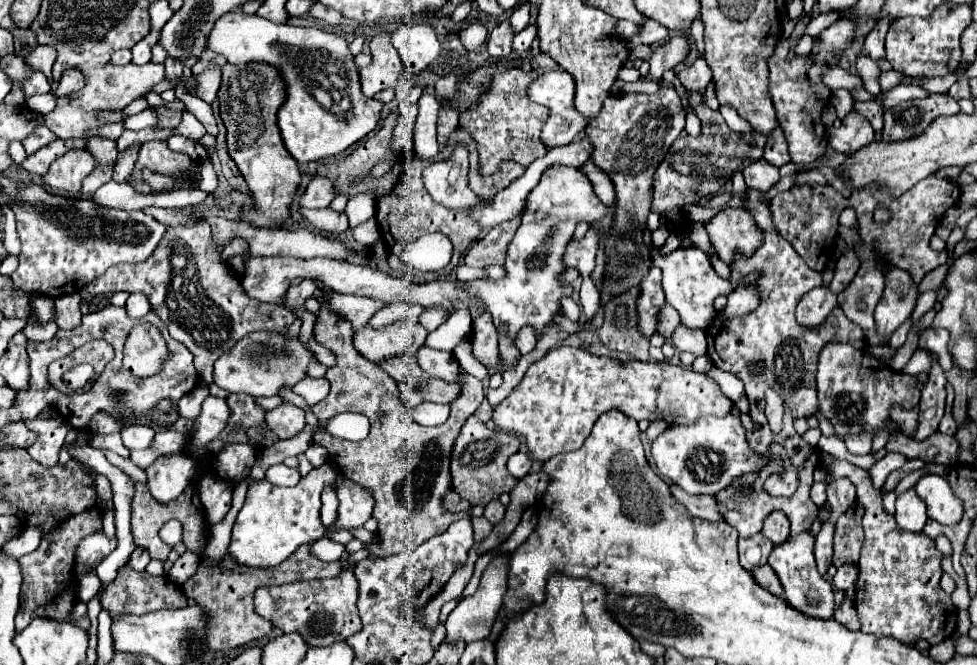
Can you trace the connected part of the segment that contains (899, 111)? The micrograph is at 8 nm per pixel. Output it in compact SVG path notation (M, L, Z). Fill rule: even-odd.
M930 93L924 99L914 99L896 105L884 113L884 141L898 141L920 135L938 115L958 113L958 103L948 93Z

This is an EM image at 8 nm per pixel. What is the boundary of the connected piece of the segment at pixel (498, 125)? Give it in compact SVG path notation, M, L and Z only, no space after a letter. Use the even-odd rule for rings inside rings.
M506 71L494 77L490 91L486 91L480 99L480 105L472 111L466 111L460 115L460 129L470 133L476 141L478 155L480 155L480 175L492 175L498 171L502 161L516 161L524 167L528 167L534 159L546 155L548 147L542 143L542 123L546 123L546 107L530 101L526 95L526 87L538 79L538 71Z

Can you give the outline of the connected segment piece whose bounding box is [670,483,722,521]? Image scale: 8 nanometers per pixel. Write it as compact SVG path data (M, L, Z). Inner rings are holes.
M670 485L672 495L690 511L692 517L700 517L706 521L720 521L720 513L716 509L716 499L710 495L688 495L682 487L678 485Z

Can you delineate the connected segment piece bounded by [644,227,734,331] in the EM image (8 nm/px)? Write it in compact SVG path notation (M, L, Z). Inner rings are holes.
M648 227L644 231L644 243L650 251L652 265L656 265L664 271L662 287L664 287L664 293L666 293L666 301L680 313L682 325L690 327L690 329L704 329L706 331L706 327L710 327L712 319L716 317L714 299L720 297L720 295L730 295L734 291L730 281L722 279L714 271L708 255L702 249L676 249L670 255L662 255L660 247L656 247L652 243L652 231ZM682 277L686 277L686 279L682 279Z

